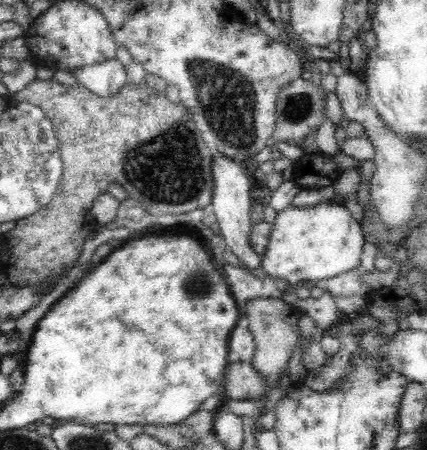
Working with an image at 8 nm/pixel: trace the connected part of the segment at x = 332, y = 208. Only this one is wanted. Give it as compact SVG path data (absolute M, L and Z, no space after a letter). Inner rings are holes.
M319 202L315 206L285 207L272 222L265 254L261 255L261 274L279 277L292 285L315 283L349 272L360 264L366 244L361 224L339 202Z

